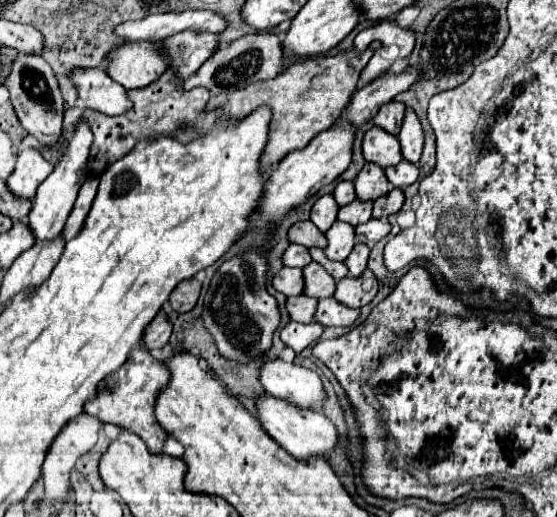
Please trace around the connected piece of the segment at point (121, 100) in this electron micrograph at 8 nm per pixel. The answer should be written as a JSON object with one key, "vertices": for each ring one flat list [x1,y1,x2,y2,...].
{"vertices":[[71,68,69,78,87,109,103,112,107,116,119,116,133,106,125,96,125,88,115,84,115,80,99,68]]}

